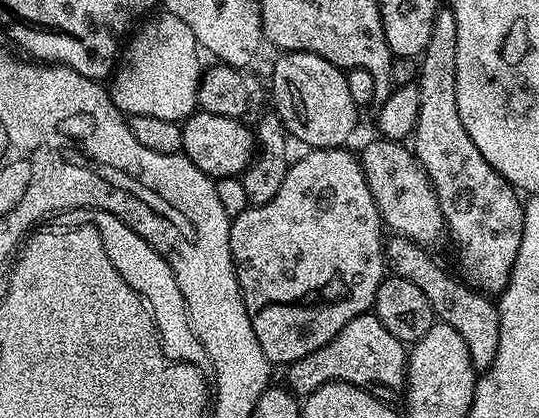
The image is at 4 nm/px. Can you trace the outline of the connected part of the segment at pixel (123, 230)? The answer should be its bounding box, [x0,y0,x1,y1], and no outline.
[57,209,211,375]

